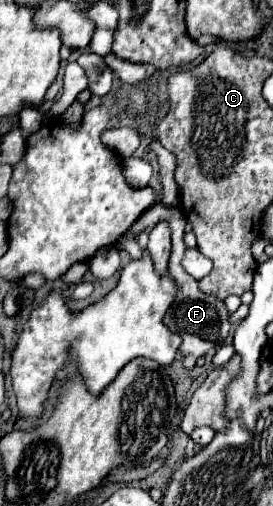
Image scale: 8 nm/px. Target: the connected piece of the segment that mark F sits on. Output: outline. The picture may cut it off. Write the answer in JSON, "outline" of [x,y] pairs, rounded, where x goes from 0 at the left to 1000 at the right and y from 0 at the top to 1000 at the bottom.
{"outline":[[[571,401],[557,413],[542,413],[505,437],[520,437],[520,445],[571,445],[579,437],[608,437],[630,453],[630,504],[623,504],[623,532],[615,532],[615,543],[645,555],[652,563],[652,579],[645,579],[645,591],[637,591],[637,603],[623,603],[623,611],[608,615],[608,626],[601,626],[601,642],[630,654],[630,658],[652,658],[667,666],[667,682],[659,682],[659,694],[667,694],[667,717],[681,729],[703,729],[718,721],[718,713],[755,702],[777,686],[806,686],[821,678],[821,670],[835,666],[842,658],[842,619],[828,615],[821,599],[762,579],[740,579],[725,571],[725,555],[711,547],[696,547],[674,528],[667,528],[667,508],[674,508],[674,496],[681,496],[681,484],[667,476],[674,468],[674,445],[681,445],[681,429],[674,421],[652,413],[652,409],[615,409],[601,401]]]}

